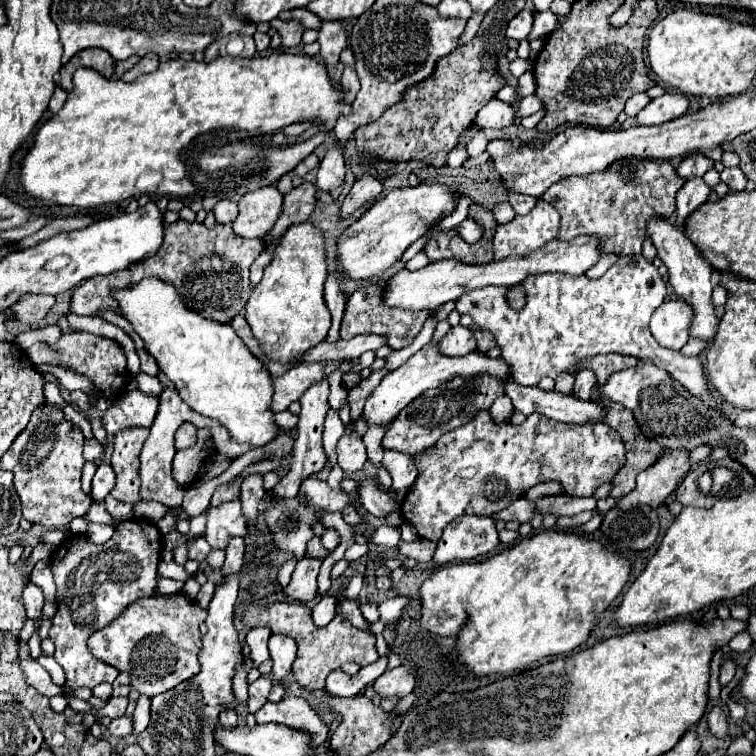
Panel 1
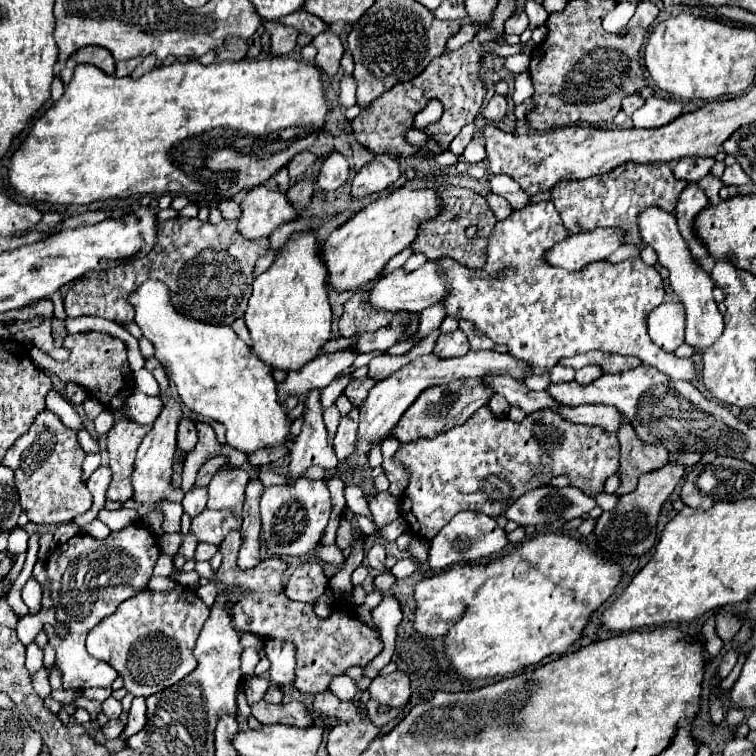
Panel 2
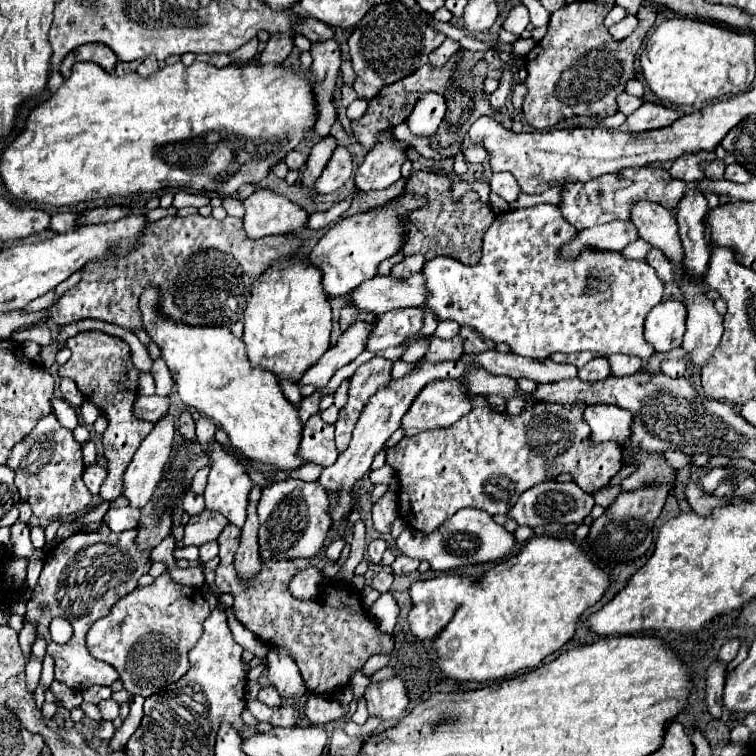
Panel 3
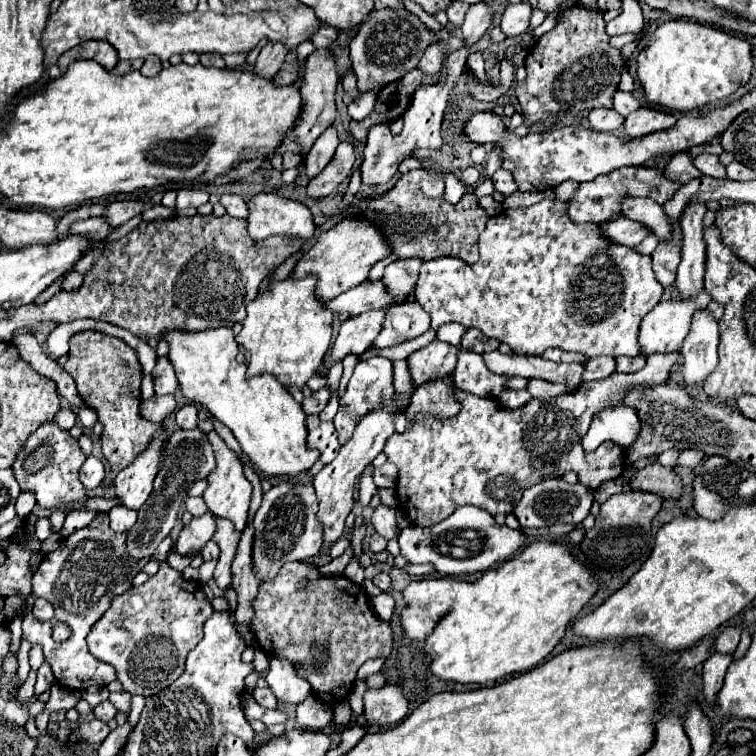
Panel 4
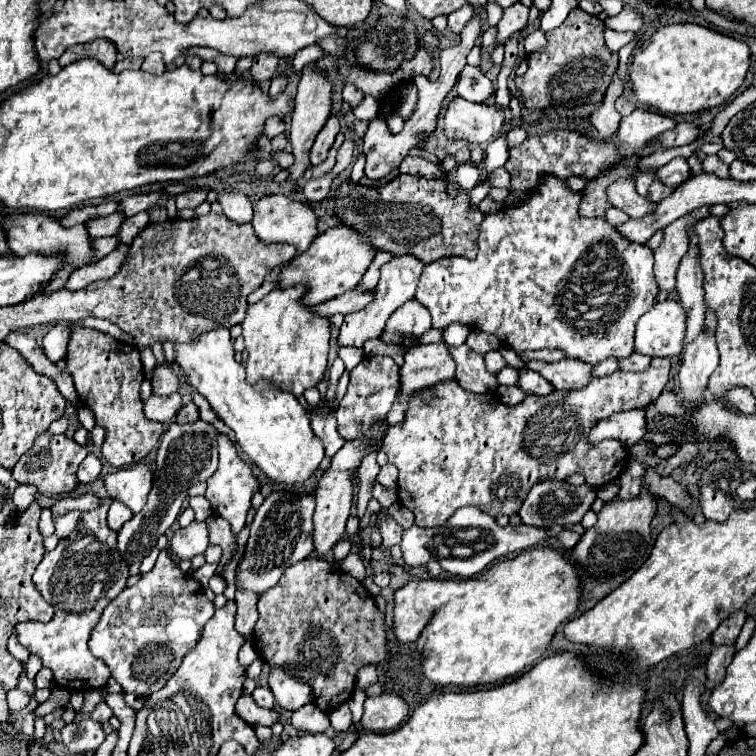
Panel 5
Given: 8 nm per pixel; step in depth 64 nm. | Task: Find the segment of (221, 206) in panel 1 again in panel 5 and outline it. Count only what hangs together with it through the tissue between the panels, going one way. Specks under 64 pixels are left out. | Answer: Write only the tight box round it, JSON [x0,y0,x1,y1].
[218,192,252,222]

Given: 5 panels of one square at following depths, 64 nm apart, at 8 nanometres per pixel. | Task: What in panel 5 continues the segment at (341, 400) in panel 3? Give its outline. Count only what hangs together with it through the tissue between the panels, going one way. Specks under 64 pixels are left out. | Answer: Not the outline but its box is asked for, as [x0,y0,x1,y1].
[338,348,364,372]

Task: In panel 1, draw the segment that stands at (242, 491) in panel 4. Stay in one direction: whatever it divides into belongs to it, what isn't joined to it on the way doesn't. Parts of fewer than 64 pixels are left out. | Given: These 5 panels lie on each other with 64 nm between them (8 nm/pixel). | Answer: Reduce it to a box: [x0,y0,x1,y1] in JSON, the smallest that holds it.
[212,478,240,506]

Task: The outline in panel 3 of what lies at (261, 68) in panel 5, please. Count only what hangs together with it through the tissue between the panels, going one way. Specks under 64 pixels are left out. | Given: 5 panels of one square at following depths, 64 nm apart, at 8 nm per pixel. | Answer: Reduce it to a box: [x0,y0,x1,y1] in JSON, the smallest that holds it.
[260,34,294,64]

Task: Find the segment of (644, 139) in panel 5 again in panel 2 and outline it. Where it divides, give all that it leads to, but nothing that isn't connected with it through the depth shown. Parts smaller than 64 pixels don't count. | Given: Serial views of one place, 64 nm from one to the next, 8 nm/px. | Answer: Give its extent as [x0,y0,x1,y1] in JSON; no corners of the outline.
[632,98,684,128]

